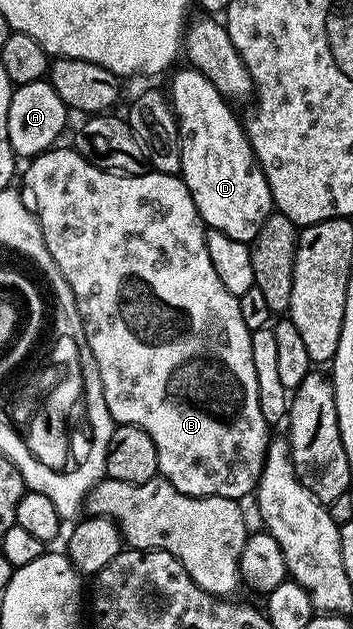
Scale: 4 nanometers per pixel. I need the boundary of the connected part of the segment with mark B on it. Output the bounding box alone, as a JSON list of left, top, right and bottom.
[26,148,272,500]

